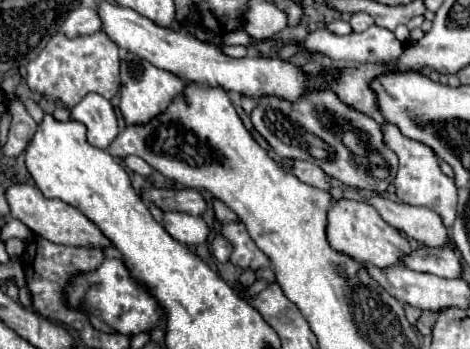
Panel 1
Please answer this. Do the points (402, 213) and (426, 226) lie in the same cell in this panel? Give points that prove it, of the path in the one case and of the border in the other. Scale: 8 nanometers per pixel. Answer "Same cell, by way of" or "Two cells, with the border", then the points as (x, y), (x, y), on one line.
Same cell, by way of (415, 220)

